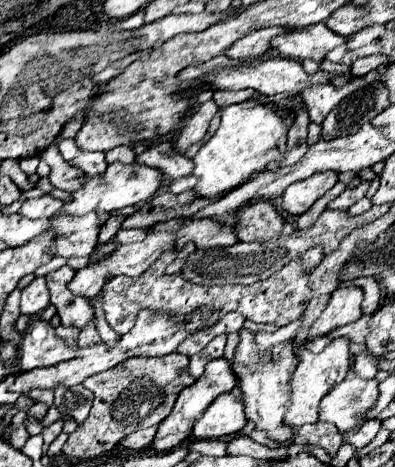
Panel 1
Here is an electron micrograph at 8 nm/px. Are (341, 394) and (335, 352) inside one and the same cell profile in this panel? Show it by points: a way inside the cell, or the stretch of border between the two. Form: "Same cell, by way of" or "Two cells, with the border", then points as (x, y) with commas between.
Two cells, with the border (319, 421), (319, 408), (321, 400), (324, 398), (324, 395), (327, 395), (337, 384), (340, 384), (346, 377), (350, 375)

